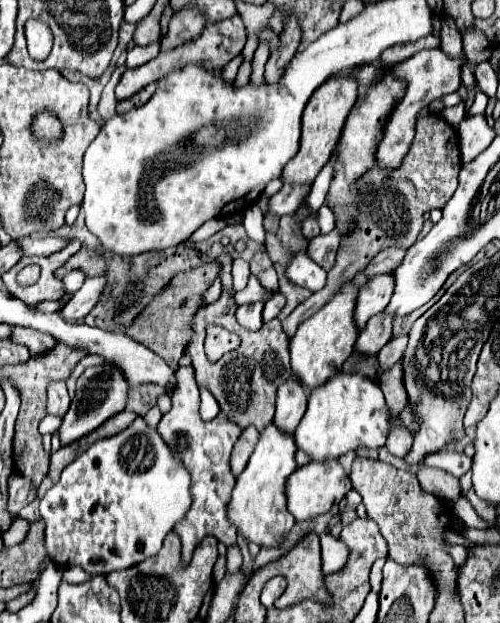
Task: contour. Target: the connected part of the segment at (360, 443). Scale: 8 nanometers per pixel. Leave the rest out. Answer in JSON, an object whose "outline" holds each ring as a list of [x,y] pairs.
{"outline":[[[340,371],[334,377],[330,377],[324,385],[312,389],[306,415],[302,417],[296,429],[296,443],[298,449],[306,451],[314,461],[338,459],[340,455],[348,451],[356,451],[360,447],[380,449],[388,439],[392,419],[394,423],[408,429],[412,435],[420,427],[420,421],[416,419],[410,403],[402,409],[398,417],[392,417],[392,411],[388,411],[382,389],[376,385],[376,381],[368,379],[362,373]]]}

